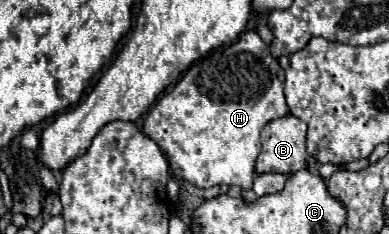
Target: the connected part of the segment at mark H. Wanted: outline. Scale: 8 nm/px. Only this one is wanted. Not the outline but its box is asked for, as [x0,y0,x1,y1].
[142,31,288,189]

